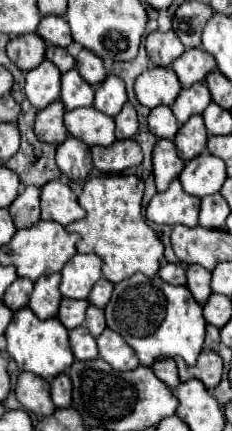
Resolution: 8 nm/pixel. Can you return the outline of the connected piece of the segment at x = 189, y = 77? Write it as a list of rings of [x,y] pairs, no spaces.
[[[196,47],[184,51],[182,57],[172,63],[172,69],[176,71],[182,87],[190,87],[198,81],[204,81],[204,77],[216,69],[216,61],[210,53]]]

